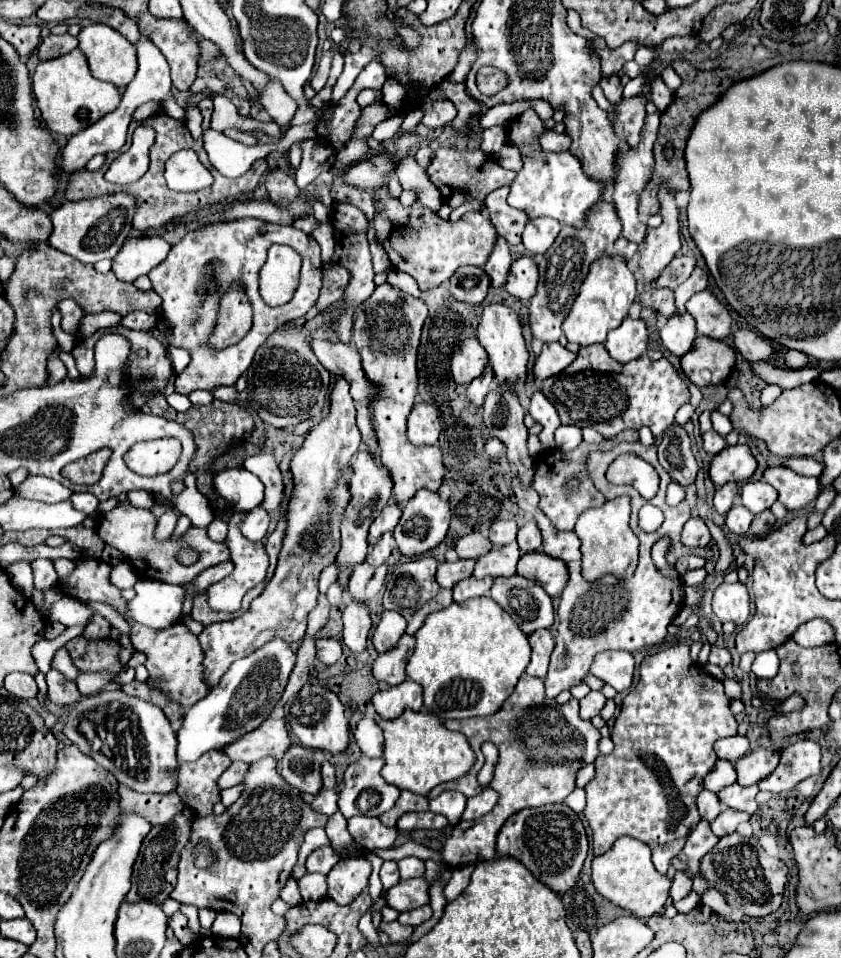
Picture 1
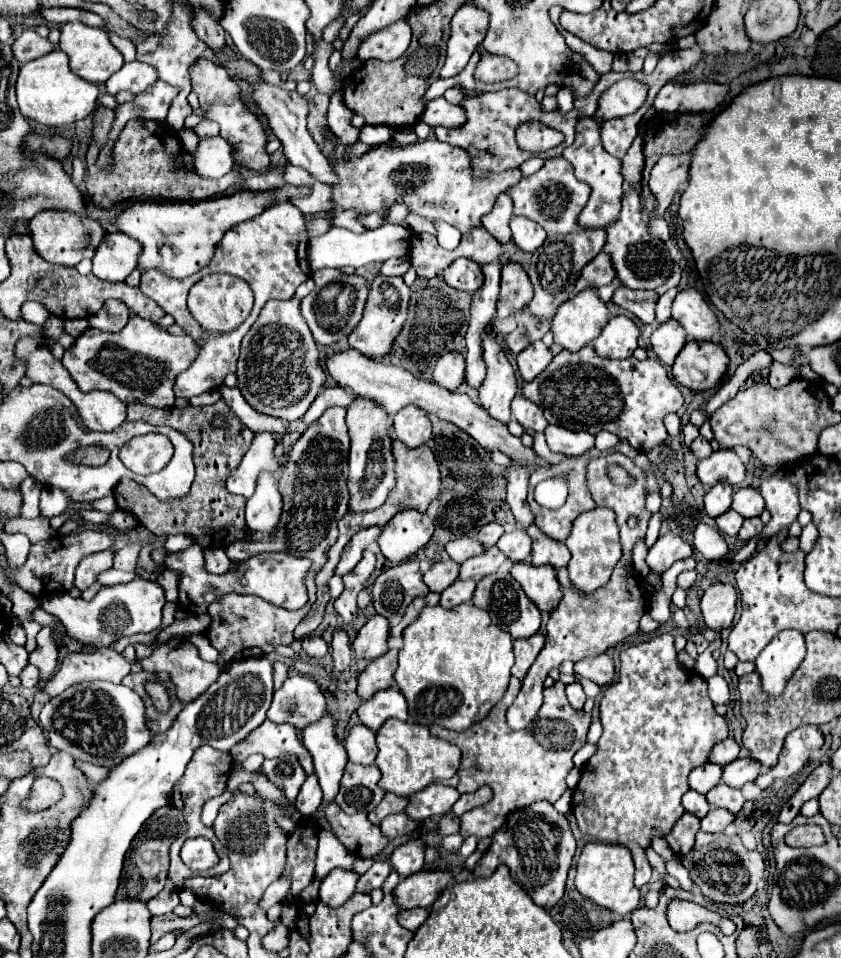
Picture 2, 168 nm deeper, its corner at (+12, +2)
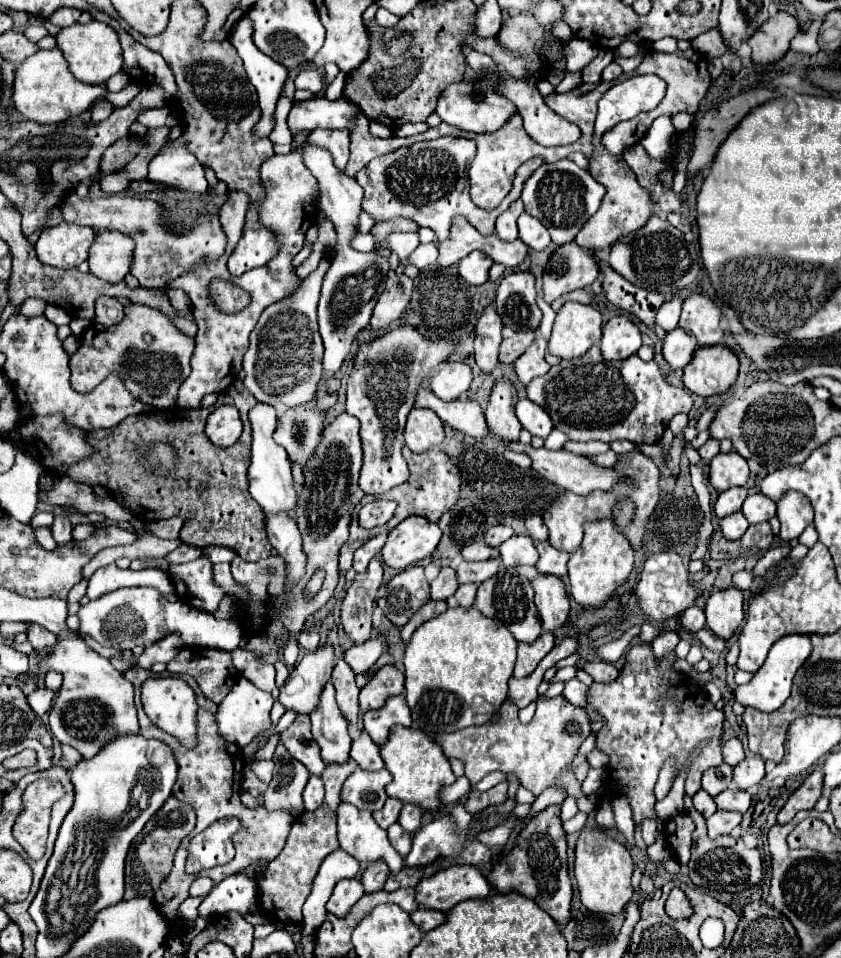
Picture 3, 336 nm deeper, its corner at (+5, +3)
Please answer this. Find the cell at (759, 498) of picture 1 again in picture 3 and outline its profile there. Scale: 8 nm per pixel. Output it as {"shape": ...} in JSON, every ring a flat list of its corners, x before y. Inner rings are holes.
{"shape":[[761,492,749,494,741,512,749,520,749,524,759,524,775,516,775,502,769,496,763,496]]}

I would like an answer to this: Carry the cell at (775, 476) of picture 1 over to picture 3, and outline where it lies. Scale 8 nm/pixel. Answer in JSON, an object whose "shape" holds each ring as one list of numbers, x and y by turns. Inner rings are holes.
{"shape":[[785,492,777,502,777,518,781,522,779,538,783,542,797,538,813,520,811,502,801,492]]}

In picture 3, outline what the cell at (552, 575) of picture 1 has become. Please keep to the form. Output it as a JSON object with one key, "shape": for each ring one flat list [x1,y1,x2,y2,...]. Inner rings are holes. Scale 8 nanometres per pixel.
{"shape":[[537,574,537,578,531,580,531,586,535,590,535,606,539,610,543,630,545,632,557,632,559,628,563,628,567,624,567,618,569,618,569,596,567,596,565,582,559,580,559,576]]}

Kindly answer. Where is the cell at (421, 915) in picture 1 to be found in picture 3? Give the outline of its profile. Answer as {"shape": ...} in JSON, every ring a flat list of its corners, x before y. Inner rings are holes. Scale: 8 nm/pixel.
{"shape":[[419,908,415,912,411,912,411,920,413,924,417,924,417,928,421,932,429,932,433,928,437,928,439,924,445,922,445,914,439,912,439,910,425,910,425,908]]}

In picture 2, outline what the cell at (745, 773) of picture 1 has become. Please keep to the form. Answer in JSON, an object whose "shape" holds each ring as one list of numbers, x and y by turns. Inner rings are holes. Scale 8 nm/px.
{"shape":[[744,757,744,759,736,759,730,765,724,767,724,775,722,781,730,787,740,789,744,783,754,781,760,775,760,763,754,761,752,757]]}

